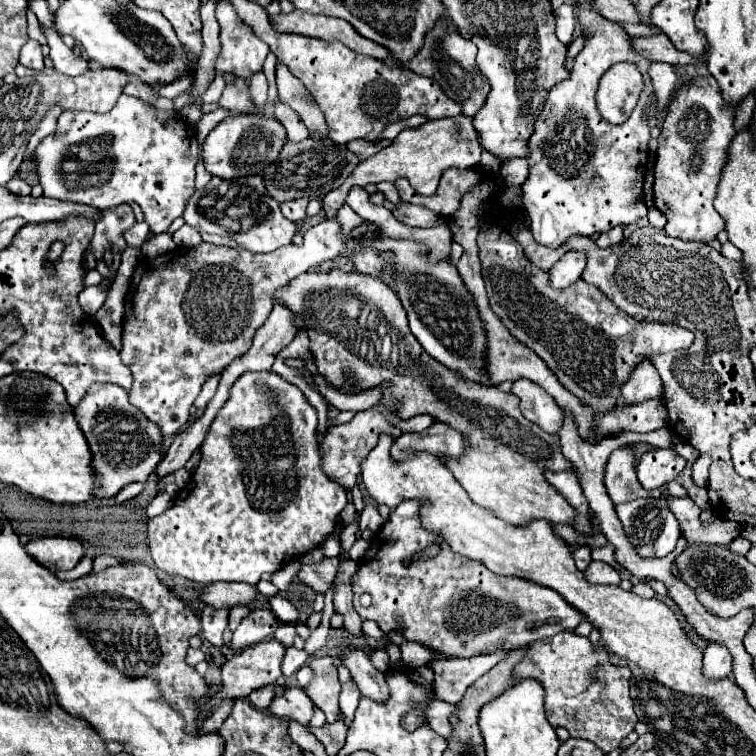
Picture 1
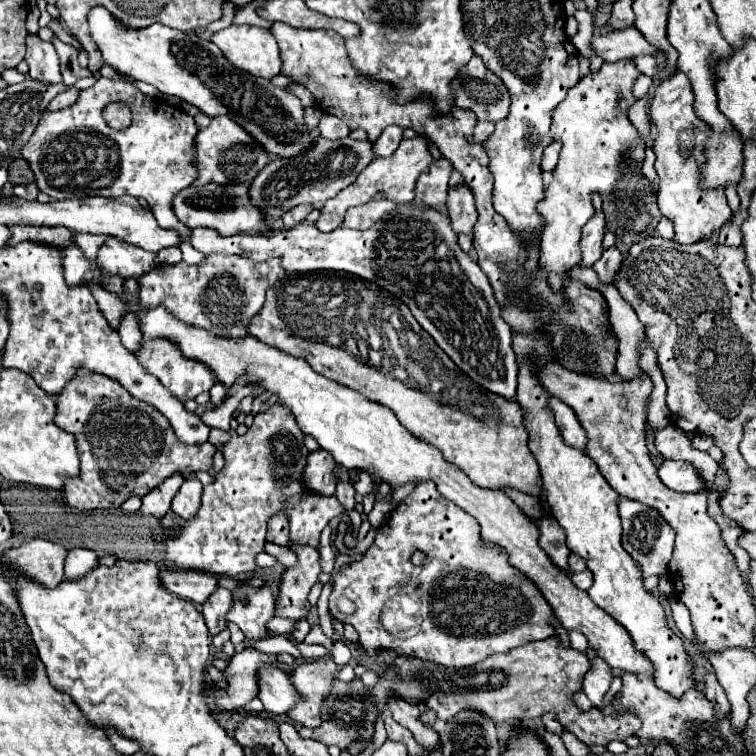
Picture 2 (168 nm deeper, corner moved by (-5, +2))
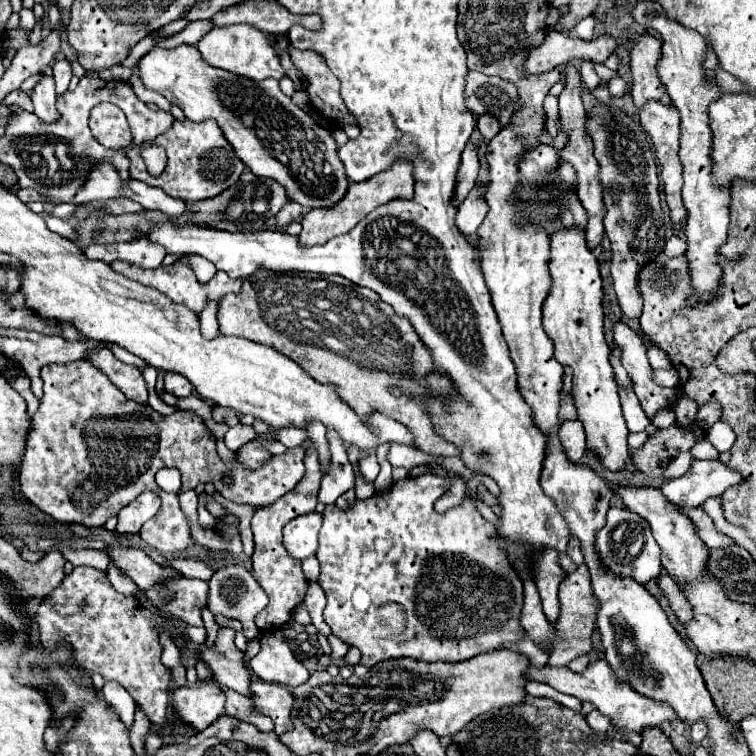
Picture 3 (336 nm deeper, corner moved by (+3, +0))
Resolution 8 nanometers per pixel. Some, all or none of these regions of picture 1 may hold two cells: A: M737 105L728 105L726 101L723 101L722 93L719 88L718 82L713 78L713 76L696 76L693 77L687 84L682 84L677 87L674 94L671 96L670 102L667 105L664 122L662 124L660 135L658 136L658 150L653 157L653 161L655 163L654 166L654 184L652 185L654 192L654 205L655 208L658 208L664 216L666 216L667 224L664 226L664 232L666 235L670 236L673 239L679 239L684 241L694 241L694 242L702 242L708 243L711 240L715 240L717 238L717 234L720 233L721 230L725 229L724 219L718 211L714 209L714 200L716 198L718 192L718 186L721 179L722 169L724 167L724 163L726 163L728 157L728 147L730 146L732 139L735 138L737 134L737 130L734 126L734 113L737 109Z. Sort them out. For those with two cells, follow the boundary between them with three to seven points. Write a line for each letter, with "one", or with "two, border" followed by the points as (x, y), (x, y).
A: one

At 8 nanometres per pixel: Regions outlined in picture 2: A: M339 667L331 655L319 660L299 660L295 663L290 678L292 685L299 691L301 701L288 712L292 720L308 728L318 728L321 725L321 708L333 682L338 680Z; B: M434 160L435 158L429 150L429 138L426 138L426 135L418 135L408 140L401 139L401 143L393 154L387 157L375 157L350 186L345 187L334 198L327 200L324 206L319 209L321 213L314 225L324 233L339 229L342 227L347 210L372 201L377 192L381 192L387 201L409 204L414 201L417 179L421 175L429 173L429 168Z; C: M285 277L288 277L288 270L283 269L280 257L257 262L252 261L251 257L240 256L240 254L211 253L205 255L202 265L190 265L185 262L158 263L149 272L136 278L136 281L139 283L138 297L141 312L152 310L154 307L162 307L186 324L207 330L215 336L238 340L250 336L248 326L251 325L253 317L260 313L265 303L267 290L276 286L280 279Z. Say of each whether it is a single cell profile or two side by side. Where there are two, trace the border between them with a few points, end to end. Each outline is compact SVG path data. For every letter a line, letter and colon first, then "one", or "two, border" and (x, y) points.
A: one
B: one
C: one

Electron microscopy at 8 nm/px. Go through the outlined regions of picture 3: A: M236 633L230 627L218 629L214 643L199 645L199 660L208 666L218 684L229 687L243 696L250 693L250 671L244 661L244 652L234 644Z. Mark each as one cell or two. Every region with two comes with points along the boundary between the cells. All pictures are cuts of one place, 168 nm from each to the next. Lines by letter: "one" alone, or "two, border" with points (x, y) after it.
A: one

